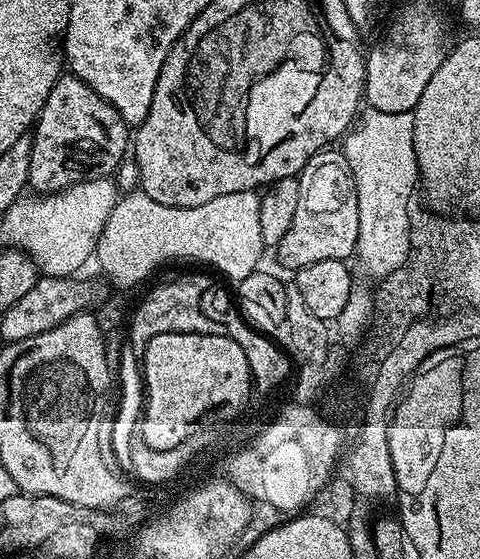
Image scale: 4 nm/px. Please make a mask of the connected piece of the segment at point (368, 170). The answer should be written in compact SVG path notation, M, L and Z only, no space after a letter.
M369 110L366 113L356 121L355 127L343 140L343 151L353 171L359 198L359 236L355 260L361 263L360 271L384 273L396 268L406 253L406 196L418 181L413 114L389 114L383 110Z

